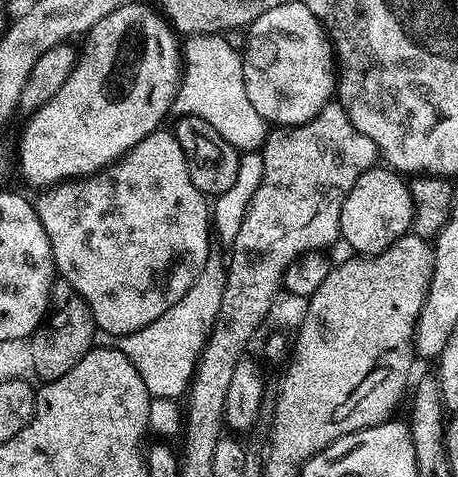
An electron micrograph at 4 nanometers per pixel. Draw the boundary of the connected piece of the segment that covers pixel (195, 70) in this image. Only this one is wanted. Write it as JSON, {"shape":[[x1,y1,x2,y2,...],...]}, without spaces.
{"shape":[[191,35,182,46,181,82,176,91,173,102,173,111,180,116,185,114,196,115,206,120,216,132,221,133,232,146,241,152,257,151,264,145,267,138,268,124,257,111,246,93,244,60,241,51,238,51,226,40,223,35]]}

